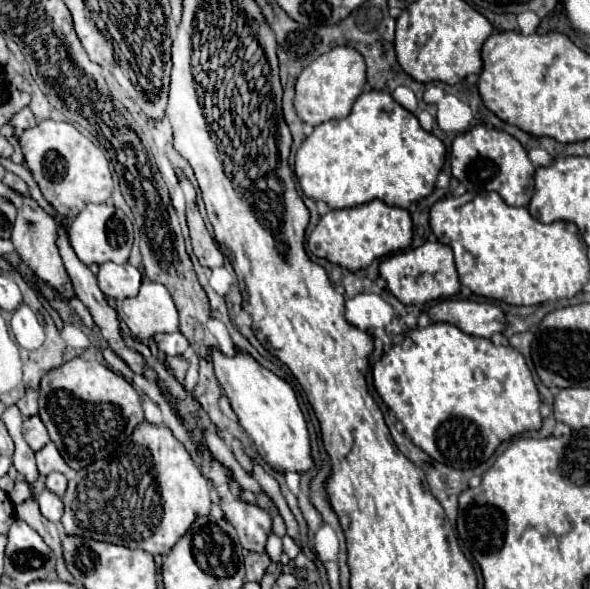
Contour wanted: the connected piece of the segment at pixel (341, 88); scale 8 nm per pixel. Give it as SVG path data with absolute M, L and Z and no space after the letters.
M334 47L332 51L320 55L312 65L308 65L298 81L296 81L296 99L294 107L298 117L304 123L320 125L330 119L346 117L358 99L358 95L364 91L366 85L366 63L364 57L354 47Z

